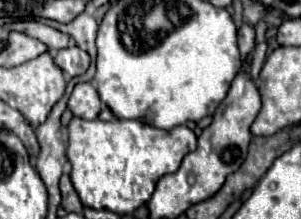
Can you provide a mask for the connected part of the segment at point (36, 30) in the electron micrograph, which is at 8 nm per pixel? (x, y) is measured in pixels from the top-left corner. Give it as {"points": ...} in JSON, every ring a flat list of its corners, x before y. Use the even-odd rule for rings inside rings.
{"points":[[31,20,31,22,17,22,17,30,39,38,51,52,69,46,69,34,63,34,63,32,59,32,59,30,51,28,51,26,45,26,45,24,37,22,37,20]]}

